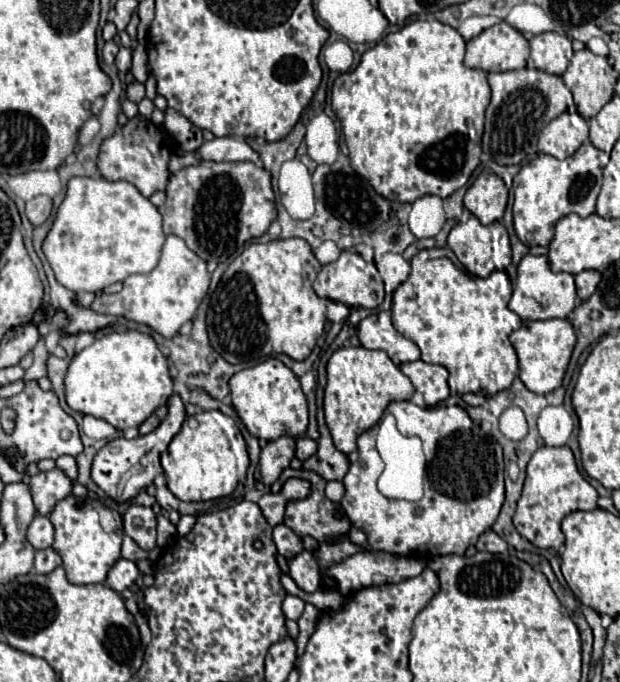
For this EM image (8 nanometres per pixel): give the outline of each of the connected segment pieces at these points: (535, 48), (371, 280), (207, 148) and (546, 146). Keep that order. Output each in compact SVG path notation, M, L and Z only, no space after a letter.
M543 32L529 40L531 58L535 66L543 72L561 76L573 56L571 40L559 32Z
M343 250L341 256L331 262L325 264L313 284L315 292L319 298L325 300L335 300L341 304L347 304L351 308L377 308L383 304L383 280L375 268L373 262L365 262L357 252L351 250Z
M215 138L211 142L203 142L197 154L203 160L213 160L213 162L259 162L259 154L241 138Z
M563 112L555 120L551 120L547 128L543 128L539 136L539 152L551 154L555 158L567 158L583 144L587 134L589 128L583 116L579 116L577 112Z

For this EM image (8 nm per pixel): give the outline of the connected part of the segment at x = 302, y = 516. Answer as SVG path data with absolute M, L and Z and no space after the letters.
M287 468L287 470L281 472L279 480L277 480L271 488L281 488L283 482L285 482L287 478L293 478L293 476L309 480L309 482L313 484L313 490L311 490L311 494L309 494L305 500L297 500L297 502L289 502L289 504L287 504L285 522L283 522L283 524L289 526L299 538L303 538L303 536L313 536L317 542L335 542L335 540L339 540L341 536L345 536L345 534L349 532L349 528L351 528L351 522L349 522L349 518L343 514L341 504L331 502L331 500L325 496L325 484L327 484L327 482L325 482L319 474L315 474L315 472L311 472L311 470L303 470L303 468L301 468L301 470Z

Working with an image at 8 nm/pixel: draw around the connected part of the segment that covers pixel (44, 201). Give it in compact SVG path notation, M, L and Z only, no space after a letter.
M35 196L33 200L27 202L27 218L33 226L37 224L43 224L49 216L51 216L51 208L53 208L53 202L49 196Z

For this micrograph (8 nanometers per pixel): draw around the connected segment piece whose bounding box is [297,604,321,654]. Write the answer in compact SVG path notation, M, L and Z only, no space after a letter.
M305 604L305 612L301 614L301 618L297 620L299 624L299 636L297 636L297 652L303 654L305 650L305 644L309 640L309 636L313 634L315 630L315 624L317 624L317 618L319 618L319 608L315 608L313 604Z

